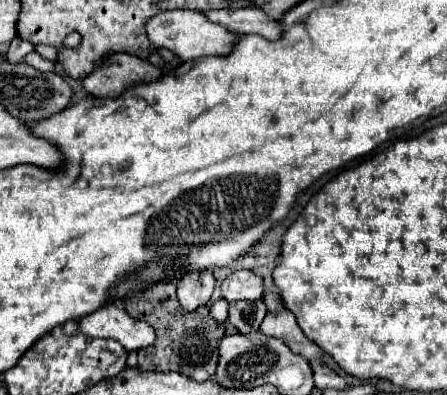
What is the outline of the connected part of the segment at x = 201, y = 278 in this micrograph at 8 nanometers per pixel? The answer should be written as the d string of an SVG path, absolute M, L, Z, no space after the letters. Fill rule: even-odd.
M193 271L177 283L177 297L185 311L195 311L201 305L207 305L215 289L215 277L211 271Z

